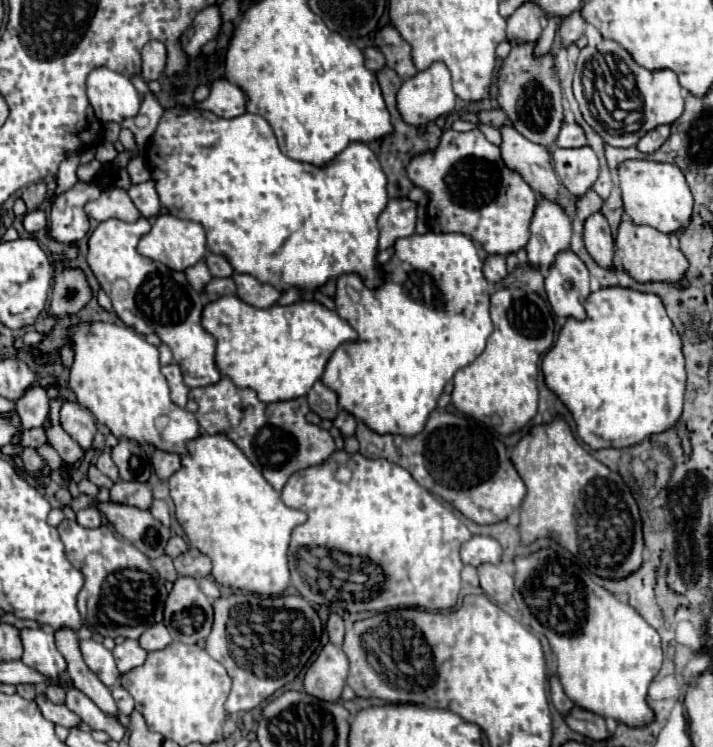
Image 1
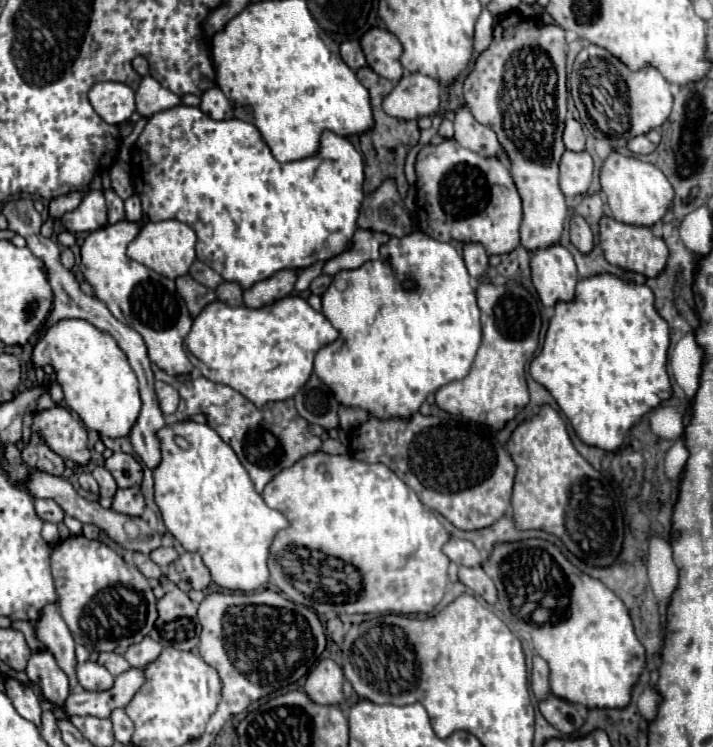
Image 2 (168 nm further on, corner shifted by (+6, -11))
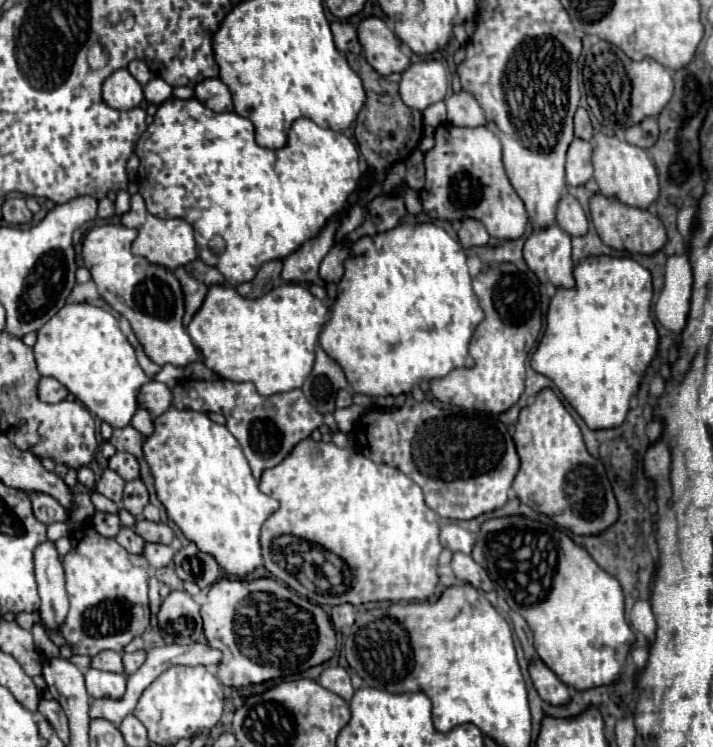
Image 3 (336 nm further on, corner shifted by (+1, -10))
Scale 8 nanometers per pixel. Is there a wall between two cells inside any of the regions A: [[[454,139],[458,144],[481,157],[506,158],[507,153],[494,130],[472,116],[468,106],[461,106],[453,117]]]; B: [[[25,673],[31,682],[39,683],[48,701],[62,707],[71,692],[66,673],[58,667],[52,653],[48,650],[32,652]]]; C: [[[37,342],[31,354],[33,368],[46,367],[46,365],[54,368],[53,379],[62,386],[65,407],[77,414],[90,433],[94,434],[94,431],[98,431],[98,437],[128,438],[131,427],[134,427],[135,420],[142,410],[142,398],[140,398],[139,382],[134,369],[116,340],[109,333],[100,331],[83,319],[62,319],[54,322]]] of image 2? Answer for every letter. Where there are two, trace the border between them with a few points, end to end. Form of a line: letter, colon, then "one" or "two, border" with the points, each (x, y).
A: one
B: one
C: one

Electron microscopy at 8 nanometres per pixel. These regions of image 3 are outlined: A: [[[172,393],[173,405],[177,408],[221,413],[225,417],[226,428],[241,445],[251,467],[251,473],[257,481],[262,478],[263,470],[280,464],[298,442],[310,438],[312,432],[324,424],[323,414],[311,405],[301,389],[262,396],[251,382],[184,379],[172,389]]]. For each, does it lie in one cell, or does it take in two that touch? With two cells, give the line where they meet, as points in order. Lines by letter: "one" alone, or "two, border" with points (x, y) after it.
A: one

